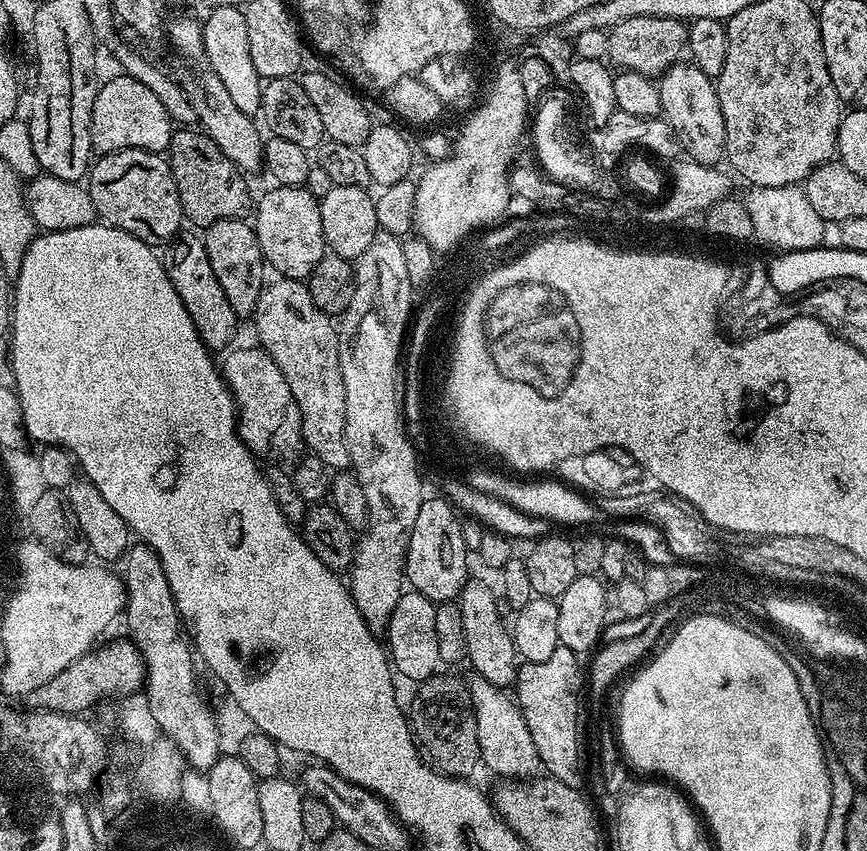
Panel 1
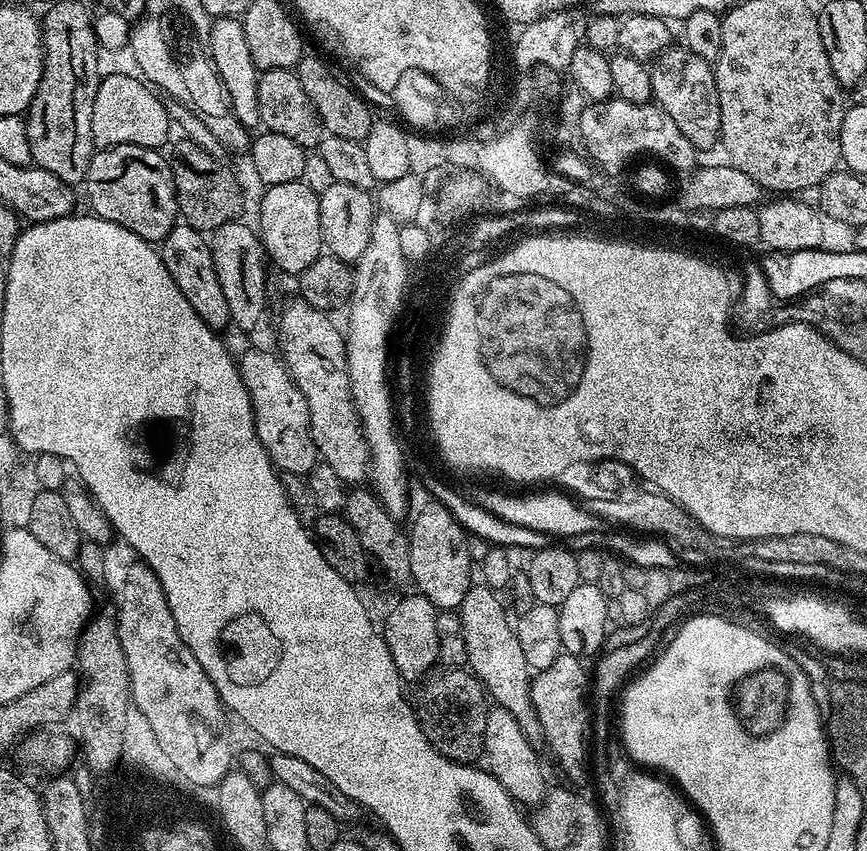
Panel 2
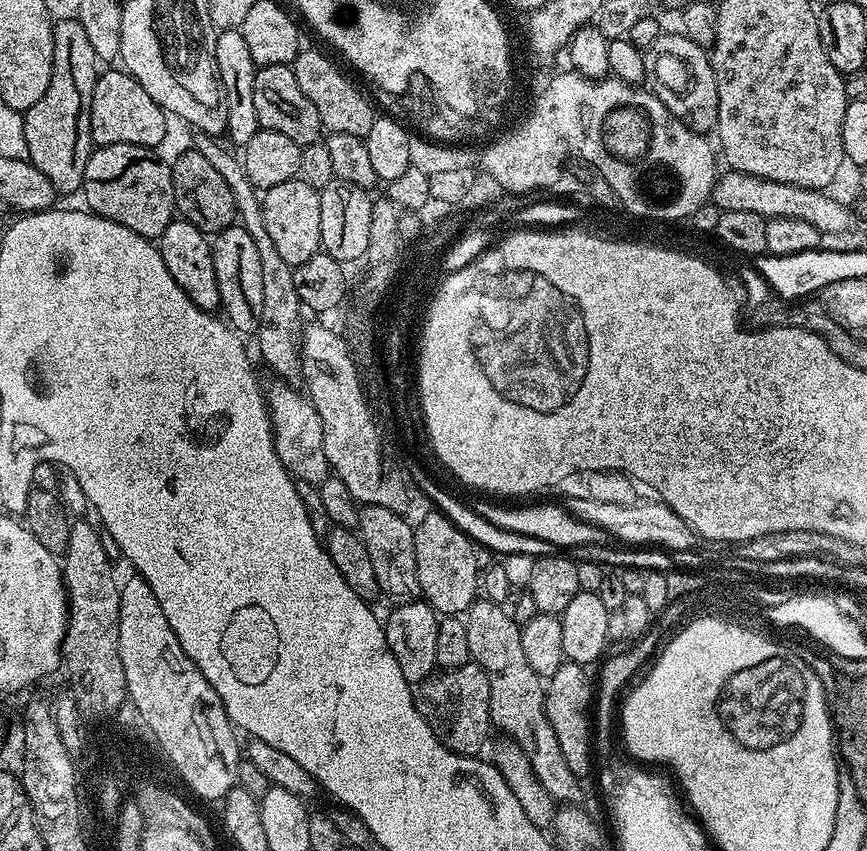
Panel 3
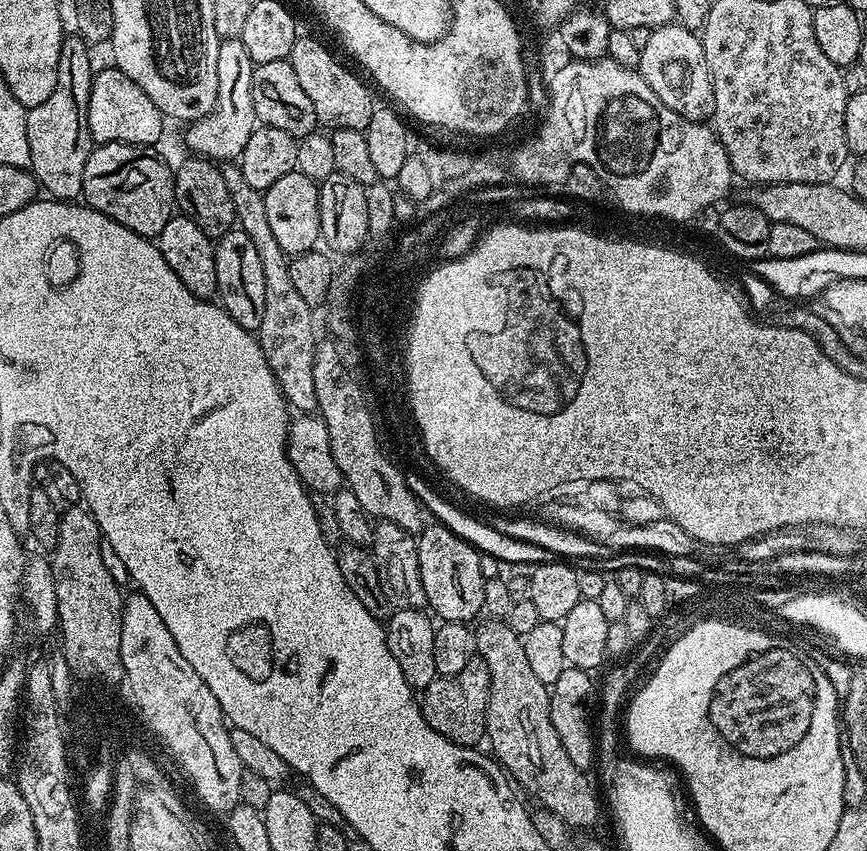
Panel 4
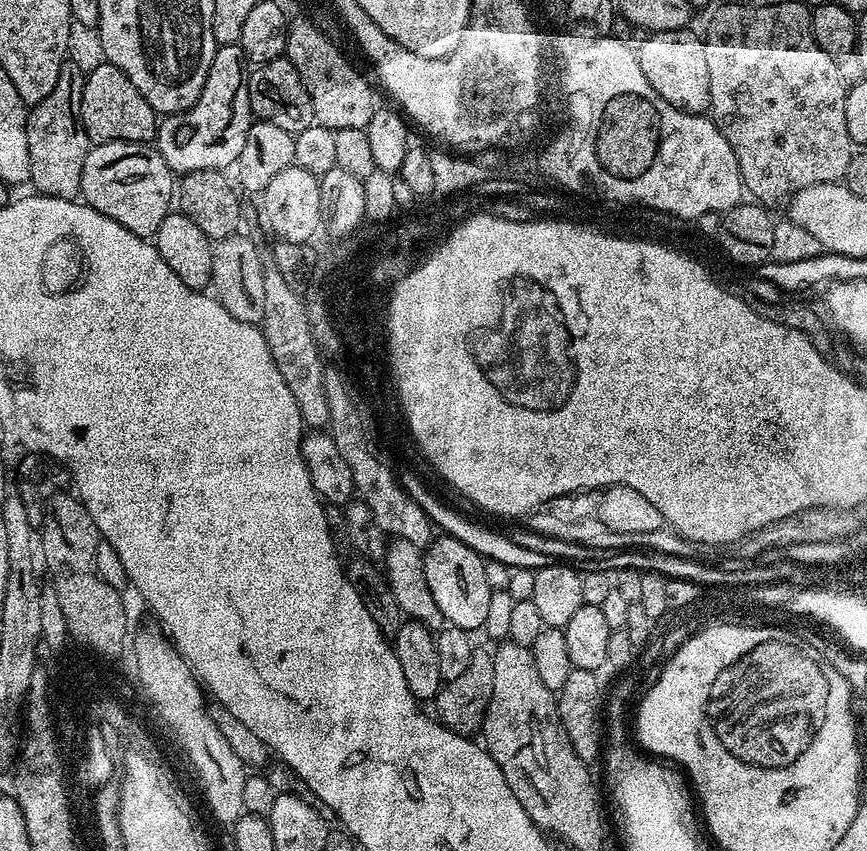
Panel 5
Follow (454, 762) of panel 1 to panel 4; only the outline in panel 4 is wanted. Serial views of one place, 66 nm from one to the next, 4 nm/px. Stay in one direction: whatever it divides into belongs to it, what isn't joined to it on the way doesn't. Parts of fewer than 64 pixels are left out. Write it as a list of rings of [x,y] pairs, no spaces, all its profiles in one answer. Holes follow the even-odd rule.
[[[474,654],[470,662],[458,674],[437,676],[430,686],[423,689],[422,699],[419,701],[422,714],[426,722],[442,738],[450,738],[455,744],[479,745],[485,739],[484,723],[486,722],[486,706],[488,705],[488,688],[490,687],[490,670],[479,654]]]

